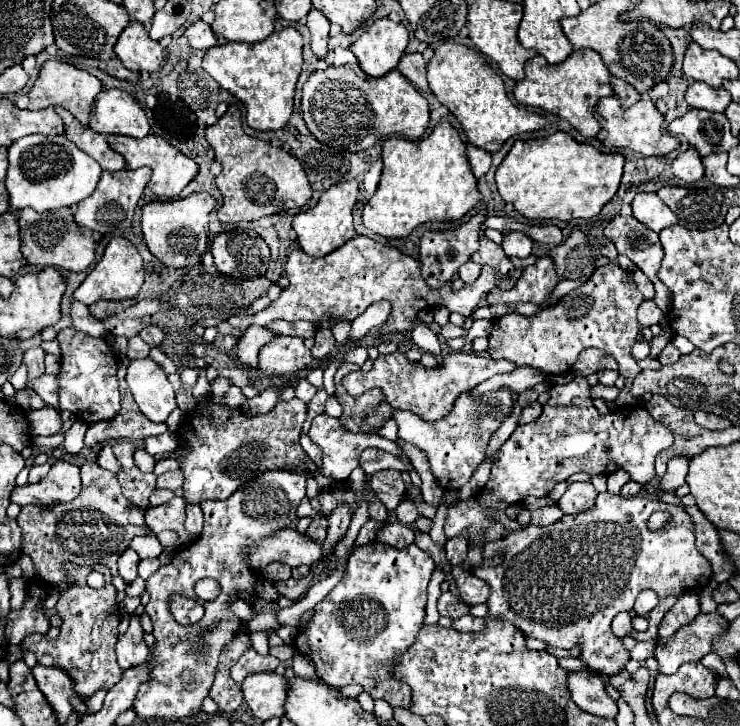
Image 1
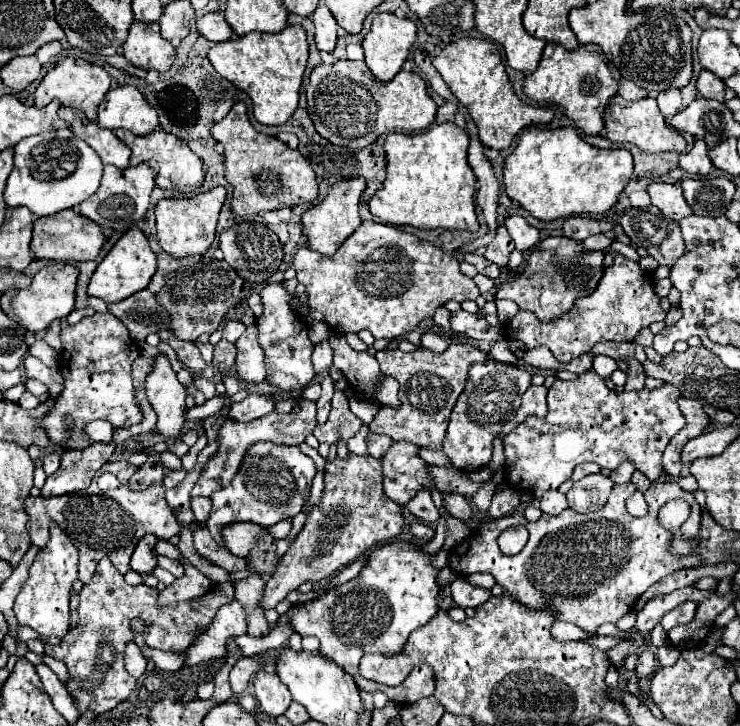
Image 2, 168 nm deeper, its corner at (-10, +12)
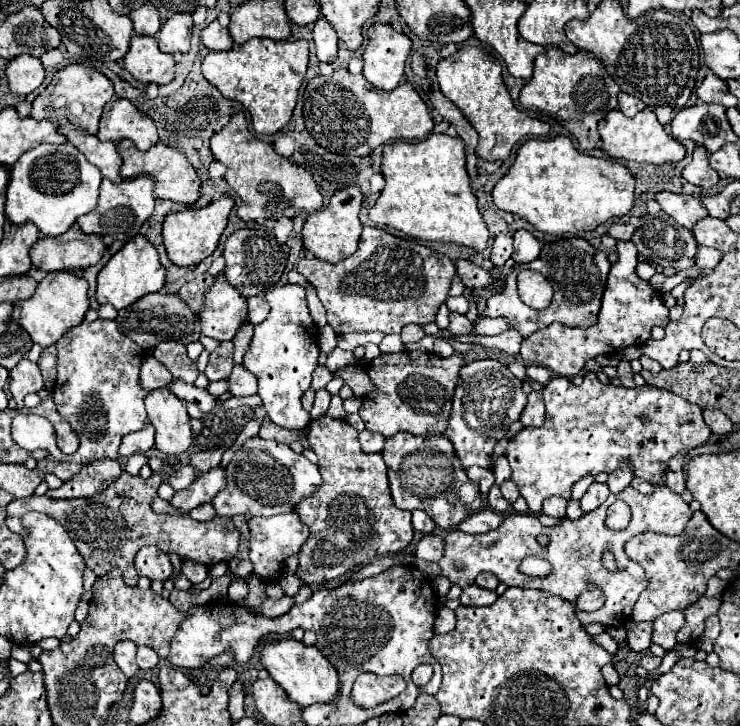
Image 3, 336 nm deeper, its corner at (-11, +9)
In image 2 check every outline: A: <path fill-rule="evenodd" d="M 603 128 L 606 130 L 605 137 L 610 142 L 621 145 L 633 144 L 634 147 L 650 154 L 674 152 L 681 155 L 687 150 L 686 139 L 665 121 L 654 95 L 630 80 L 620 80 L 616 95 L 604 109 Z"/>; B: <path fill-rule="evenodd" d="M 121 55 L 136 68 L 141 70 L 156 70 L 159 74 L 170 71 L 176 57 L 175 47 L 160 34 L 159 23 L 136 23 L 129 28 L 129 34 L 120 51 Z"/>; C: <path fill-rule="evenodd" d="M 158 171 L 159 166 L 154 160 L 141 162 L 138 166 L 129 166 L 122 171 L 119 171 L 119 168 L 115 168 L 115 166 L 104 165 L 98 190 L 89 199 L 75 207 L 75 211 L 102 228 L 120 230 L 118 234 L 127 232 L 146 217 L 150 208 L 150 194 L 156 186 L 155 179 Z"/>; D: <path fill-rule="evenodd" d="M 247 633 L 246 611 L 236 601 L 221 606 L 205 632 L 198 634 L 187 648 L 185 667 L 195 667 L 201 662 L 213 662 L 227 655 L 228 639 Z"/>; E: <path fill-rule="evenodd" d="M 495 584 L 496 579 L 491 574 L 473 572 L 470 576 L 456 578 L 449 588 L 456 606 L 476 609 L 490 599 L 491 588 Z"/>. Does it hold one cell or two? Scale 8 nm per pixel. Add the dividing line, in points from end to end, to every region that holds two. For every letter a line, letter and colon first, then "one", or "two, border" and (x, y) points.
A: two, border (617, 93), (629, 101), (636, 101), (649, 94)
B: one
C: one
D: one
E: two, border (465, 579), (476, 586), (485, 587), (490, 590)

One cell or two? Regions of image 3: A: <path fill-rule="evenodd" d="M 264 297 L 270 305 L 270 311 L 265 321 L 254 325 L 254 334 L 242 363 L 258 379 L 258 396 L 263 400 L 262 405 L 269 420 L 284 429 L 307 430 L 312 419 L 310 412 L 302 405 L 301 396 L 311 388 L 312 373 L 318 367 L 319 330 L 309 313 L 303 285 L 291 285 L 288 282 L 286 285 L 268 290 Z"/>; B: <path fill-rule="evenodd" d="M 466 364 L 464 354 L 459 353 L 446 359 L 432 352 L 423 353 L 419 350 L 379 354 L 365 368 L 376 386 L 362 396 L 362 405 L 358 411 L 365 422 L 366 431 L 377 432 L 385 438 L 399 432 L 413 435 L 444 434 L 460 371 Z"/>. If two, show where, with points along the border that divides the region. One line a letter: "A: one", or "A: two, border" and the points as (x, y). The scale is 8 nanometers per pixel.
A: one
B: one

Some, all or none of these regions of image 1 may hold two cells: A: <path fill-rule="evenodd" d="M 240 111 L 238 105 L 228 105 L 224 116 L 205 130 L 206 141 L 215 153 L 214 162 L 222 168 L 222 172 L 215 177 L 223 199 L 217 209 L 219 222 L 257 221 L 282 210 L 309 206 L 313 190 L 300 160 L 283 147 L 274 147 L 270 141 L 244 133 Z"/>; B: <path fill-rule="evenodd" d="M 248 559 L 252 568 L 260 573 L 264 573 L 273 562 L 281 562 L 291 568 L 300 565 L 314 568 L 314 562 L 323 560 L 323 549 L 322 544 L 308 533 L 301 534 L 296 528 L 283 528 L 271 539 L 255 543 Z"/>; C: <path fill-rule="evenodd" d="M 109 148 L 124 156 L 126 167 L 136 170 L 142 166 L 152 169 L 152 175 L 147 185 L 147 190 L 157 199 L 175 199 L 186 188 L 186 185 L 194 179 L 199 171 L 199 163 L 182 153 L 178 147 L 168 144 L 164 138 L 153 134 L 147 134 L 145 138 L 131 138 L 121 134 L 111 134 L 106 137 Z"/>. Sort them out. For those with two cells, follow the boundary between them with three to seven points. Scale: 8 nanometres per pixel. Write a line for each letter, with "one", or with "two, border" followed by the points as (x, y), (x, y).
A: one
B: one
C: one

